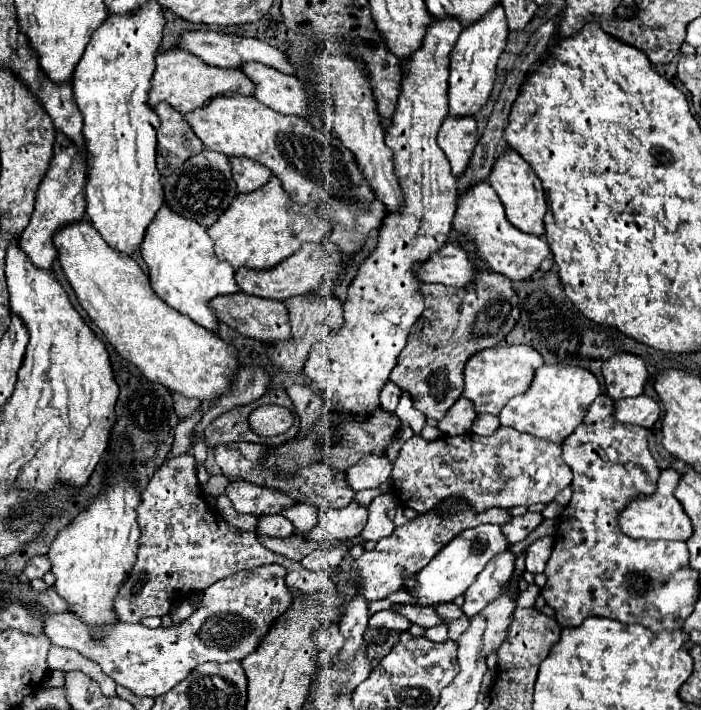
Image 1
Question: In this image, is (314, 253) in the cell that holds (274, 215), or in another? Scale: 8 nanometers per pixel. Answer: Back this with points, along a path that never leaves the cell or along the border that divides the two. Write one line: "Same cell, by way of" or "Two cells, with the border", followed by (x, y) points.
Two cells, with the border (235, 270), (243, 267), (259, 271), (267, 270), (295, 254), (305, 243), (323, 243)

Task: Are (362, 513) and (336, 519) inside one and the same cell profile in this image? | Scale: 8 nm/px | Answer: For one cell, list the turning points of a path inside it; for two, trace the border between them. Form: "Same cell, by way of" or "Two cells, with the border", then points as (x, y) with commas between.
Same cell, by way of (349, 519)

